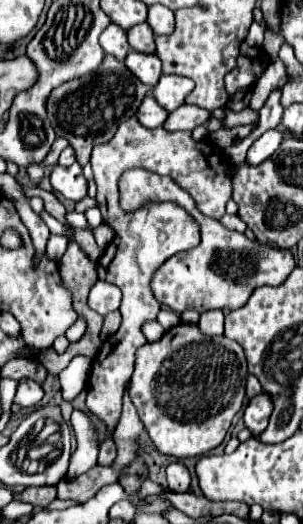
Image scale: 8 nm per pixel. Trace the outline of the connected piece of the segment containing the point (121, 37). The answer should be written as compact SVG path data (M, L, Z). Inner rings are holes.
M109 25L101 37L99 37L99 43L103 47L105 53L117 57L117 61L123 61L127 57L127 51L129 51L129 43L127 43L127 35L125 31L119 27L119 25Z

